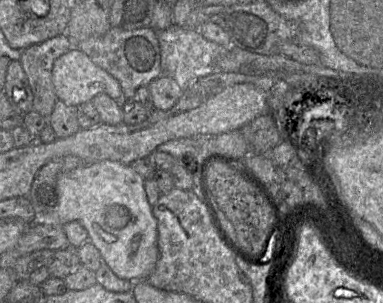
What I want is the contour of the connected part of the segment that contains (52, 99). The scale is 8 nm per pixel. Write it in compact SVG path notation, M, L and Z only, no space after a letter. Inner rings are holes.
M61 34L21 51L19 61L33 95L32 110L45 118L58 100L52 82L54 61L71 47L73 42Z

